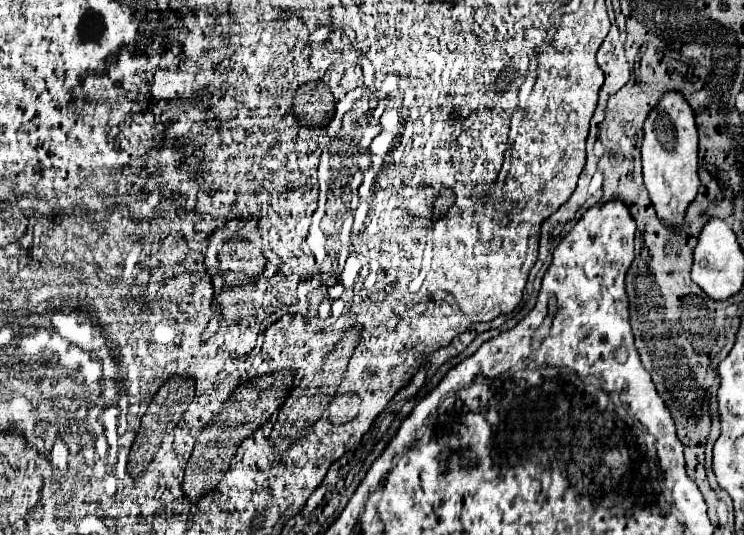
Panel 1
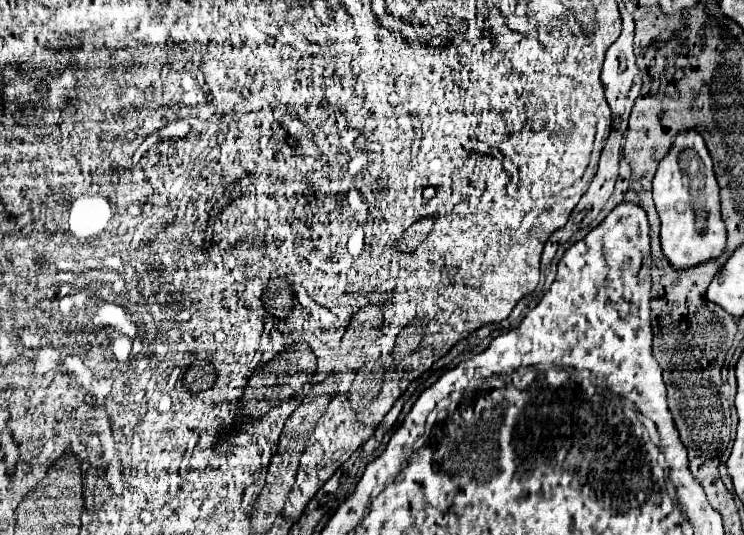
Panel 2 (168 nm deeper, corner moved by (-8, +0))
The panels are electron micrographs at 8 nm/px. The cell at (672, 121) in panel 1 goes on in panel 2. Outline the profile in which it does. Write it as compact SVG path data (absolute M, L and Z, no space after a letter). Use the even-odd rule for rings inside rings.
M696 129L676 133L670 151L658 163L652 193L662 223L662 251L676 269L698 265L722 253L726 245L726 227L720 217L718 183L712 169L712 157Z

